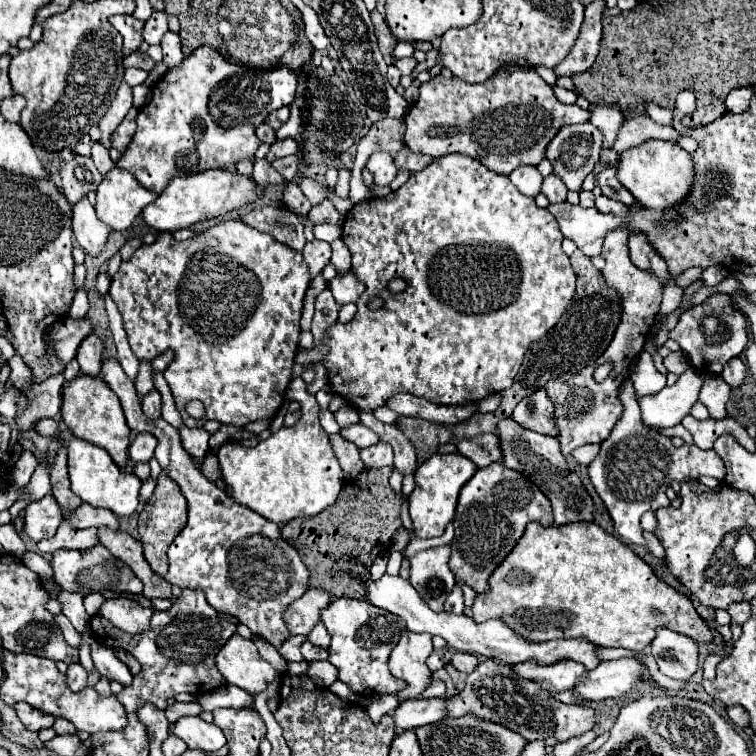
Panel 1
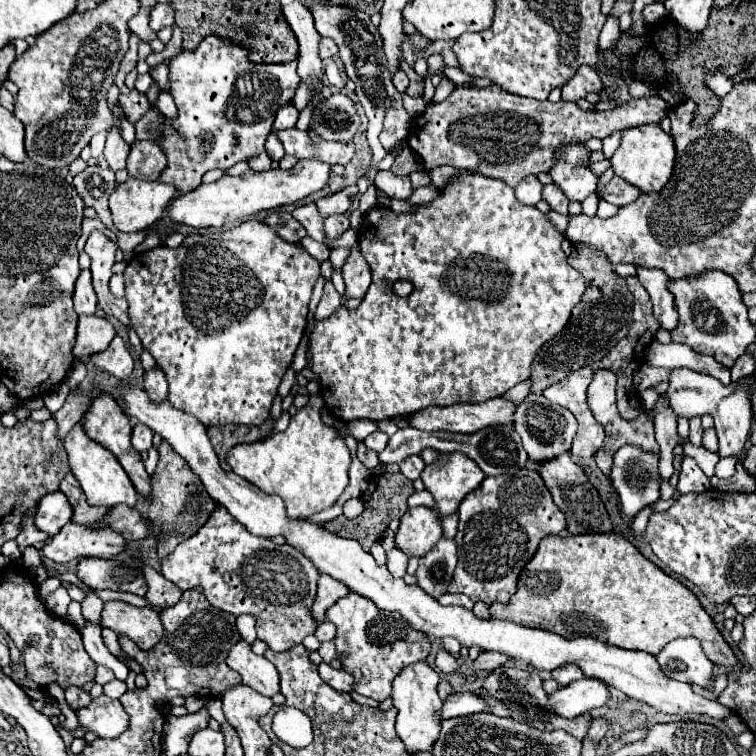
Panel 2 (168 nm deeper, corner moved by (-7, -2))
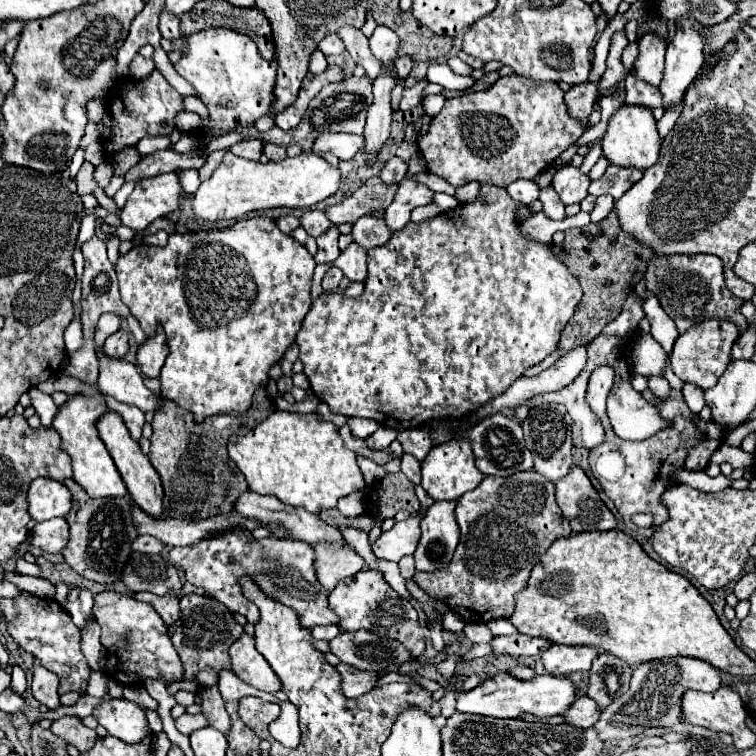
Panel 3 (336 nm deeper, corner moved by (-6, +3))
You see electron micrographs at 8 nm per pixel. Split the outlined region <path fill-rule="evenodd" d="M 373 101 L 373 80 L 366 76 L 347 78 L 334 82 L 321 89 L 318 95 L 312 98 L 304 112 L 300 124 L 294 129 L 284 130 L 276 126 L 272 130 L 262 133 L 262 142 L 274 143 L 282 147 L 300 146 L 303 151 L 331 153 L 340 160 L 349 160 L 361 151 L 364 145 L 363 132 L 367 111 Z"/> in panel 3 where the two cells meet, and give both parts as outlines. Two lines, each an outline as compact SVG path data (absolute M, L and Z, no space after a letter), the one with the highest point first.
M366 76L347 78L334 82L321 89L318 95L312 98L304 112L300 124L294 129L284 130L276 126L272 130L262 133L262 142L274 143L282 147L300 146L303 151L311 151L313 140L323 131L344 132L355 135L363 135L367 111L373 101L373 80Z
M323 131L313 140L311 151L317 155L331 153L340 160L349 160L361 151L363 145L363 135Z

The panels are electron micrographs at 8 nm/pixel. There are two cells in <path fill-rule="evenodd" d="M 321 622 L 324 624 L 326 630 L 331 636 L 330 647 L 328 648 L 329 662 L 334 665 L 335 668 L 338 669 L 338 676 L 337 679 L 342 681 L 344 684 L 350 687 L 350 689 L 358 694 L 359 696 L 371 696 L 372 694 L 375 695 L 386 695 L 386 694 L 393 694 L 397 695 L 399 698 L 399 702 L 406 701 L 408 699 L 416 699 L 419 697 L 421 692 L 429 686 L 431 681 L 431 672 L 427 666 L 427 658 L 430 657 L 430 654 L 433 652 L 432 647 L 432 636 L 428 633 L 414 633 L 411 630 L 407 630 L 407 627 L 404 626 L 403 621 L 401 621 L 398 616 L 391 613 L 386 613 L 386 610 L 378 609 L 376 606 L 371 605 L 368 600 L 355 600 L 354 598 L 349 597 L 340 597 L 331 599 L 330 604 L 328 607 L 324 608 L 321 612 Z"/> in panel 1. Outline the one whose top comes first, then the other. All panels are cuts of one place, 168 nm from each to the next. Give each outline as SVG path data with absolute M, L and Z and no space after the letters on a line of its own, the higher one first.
M340 597L331 599L328 607L322 610L321 622L331 636L328 660L338 669L337 679L354 693L359 696L397 695L407 685L406 681L394 677L388 666L390 653L398 644L404 627L398 616L378 609L367 599Z
M404 626L398 644L390 653L390 672L407 683L397 693L399 702L416 699L429 686L432 671L427 666L427 658L433 652L432 636L428 633L411 632Z

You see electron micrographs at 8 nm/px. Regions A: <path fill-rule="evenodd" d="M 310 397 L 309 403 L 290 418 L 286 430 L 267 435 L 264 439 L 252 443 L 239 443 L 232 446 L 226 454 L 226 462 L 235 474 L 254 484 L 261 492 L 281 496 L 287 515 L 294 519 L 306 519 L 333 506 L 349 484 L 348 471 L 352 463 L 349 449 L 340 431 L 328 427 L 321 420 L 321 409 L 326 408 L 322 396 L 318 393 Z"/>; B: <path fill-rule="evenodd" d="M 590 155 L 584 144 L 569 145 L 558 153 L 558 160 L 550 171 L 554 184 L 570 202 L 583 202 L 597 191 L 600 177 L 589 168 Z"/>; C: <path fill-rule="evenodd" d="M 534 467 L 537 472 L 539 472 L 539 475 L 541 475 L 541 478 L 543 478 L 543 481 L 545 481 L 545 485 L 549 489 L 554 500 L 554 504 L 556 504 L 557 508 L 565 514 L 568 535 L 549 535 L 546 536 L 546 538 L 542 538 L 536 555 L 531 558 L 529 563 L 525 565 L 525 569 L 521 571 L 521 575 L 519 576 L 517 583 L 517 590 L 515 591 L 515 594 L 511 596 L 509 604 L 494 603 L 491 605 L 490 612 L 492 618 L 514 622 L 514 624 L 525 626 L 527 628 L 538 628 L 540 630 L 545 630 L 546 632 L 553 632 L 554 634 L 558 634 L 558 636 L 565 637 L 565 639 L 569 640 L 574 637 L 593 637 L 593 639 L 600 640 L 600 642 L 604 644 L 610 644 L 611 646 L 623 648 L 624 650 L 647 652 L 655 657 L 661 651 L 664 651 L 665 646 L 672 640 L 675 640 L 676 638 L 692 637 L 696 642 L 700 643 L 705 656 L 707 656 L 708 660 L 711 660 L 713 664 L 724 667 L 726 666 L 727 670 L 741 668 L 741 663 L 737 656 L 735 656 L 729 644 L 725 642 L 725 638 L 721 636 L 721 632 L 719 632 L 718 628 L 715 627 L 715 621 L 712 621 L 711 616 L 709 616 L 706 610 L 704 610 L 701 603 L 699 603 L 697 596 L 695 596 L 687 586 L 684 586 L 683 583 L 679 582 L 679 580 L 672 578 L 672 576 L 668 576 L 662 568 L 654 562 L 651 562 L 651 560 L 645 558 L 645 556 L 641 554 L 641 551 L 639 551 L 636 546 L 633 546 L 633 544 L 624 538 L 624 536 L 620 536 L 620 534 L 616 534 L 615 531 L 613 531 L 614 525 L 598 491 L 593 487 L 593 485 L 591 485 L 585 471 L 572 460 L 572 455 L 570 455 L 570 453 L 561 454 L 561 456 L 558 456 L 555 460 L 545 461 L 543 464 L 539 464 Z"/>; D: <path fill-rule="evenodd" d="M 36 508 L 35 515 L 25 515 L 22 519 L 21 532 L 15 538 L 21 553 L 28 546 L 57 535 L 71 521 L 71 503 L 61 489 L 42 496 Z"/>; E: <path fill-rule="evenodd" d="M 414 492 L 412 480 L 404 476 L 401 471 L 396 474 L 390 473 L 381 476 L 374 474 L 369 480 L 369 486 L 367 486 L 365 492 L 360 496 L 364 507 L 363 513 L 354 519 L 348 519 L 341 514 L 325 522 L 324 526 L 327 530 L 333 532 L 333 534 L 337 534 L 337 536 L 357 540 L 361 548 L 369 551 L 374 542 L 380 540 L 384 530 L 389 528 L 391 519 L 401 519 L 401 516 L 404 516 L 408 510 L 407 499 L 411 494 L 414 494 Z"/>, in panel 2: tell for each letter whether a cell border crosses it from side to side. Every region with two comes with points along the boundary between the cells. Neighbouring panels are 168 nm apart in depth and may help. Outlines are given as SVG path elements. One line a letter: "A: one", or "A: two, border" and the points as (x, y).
A: one
B: one
C: two, border (612, 531), (590, 533), (568, 534)
D: two, border (34, 515), (34, 525), (50, 536)
E: one

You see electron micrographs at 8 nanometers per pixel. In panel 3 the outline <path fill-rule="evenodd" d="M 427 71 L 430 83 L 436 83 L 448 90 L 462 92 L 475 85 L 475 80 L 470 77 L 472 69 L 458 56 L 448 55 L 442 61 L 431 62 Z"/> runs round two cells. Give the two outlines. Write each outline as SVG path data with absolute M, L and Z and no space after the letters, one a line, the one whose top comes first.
M448 55L446 59L444 59L445 63L448 64L454 72L456 72L459 75L462 76L470 76L470 73L472 73L472 69L470 66L461 59L458 58L458 56L451 56Z
M444 60L431 62L427 71L427 79L430 83L436 83L448 90L462 92L475 85L472 77L457 74Z

